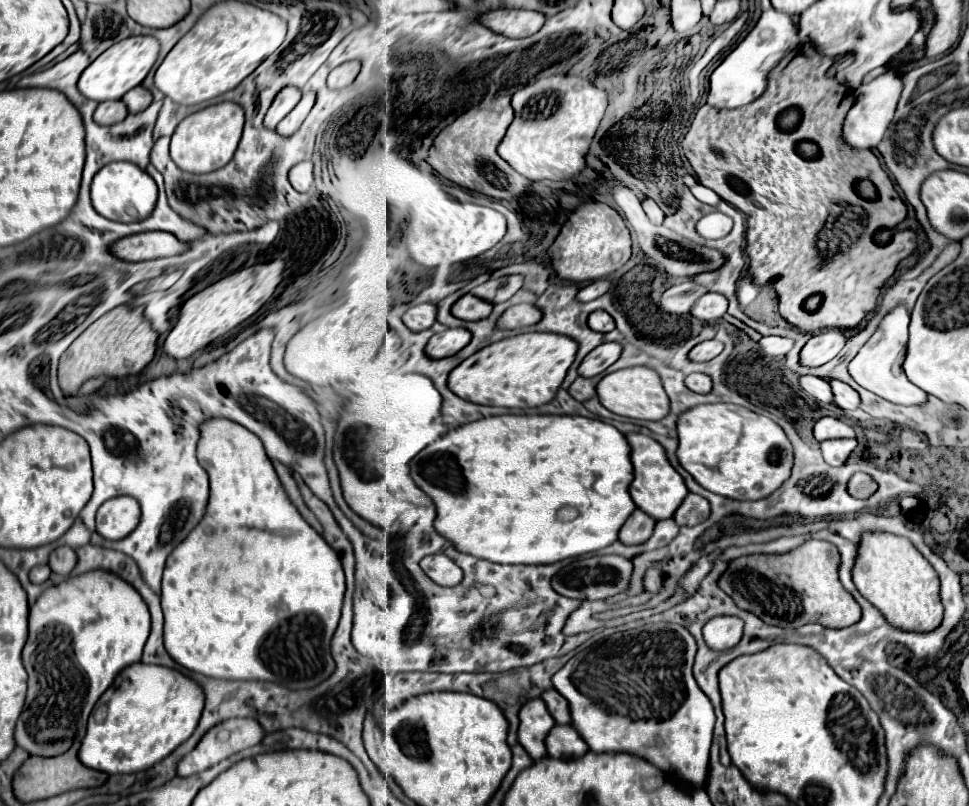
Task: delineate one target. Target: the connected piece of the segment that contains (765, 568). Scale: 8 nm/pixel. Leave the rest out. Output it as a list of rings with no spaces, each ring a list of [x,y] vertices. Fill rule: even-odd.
[[[808,538],[784,554],[750,554],[730,560],[726,572],[718,578],[718,586],[736,606],[756,614],[766,624],[782,628],[798,628],[812,622],[844,628],[862,616],[858,602],[838,580],[838,550],[826,540]]]

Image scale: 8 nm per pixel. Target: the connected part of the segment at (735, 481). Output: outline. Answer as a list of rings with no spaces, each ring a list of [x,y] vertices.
[[[698,404],[678,416],[678,460],[710,492],[736,500],[772,494],[790,476],[792,444],[768,416],[738,404]]]

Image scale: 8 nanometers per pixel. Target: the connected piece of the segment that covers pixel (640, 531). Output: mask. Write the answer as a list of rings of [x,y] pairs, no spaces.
[[[636,508],[618,530],[618,540],[624,544],[642,544],[652,536],[654,526],[656,526],[656,520]]]

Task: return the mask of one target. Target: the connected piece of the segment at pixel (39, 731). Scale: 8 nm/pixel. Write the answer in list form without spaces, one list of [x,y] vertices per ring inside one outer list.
[[[94,570],[46,588],[30,606],[28,640],[22,650],[22,664],[28,672],[28,690],[24,708],[14,728],[14,740],[20,748],[34,756],[64,754],[86,732],[88,716],[98,698],[112,684],[116,674],[140,660],[142,648],[150,634],[150,612],[142,596],[128,586],[126,580],[116,578],[108,570]]]

